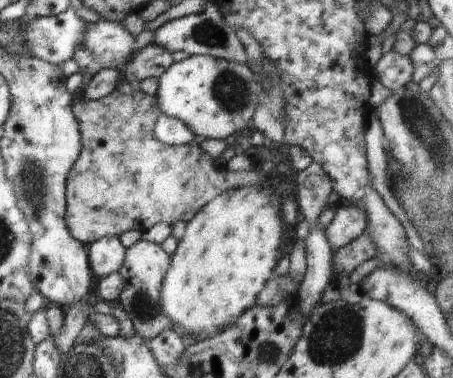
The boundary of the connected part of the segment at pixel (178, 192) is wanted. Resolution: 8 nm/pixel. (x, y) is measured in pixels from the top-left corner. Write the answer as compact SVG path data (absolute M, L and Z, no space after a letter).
M115 89L99 100L76 99L72 113L78 120L82 149L78 160L68 174L65 188L65 220L72 238L80 244L92 245L103 237L120 237L127 231L137 229L141 233L159 223L173 226L177 222L190 222L192 218L224 192L236 188L262 188L259 170L231 172L226 165L217 164L216 158L205 153L199 140L189 145L166 145L154 138L154 124L161 111L157 98L138 90L132 96L124 96Z

